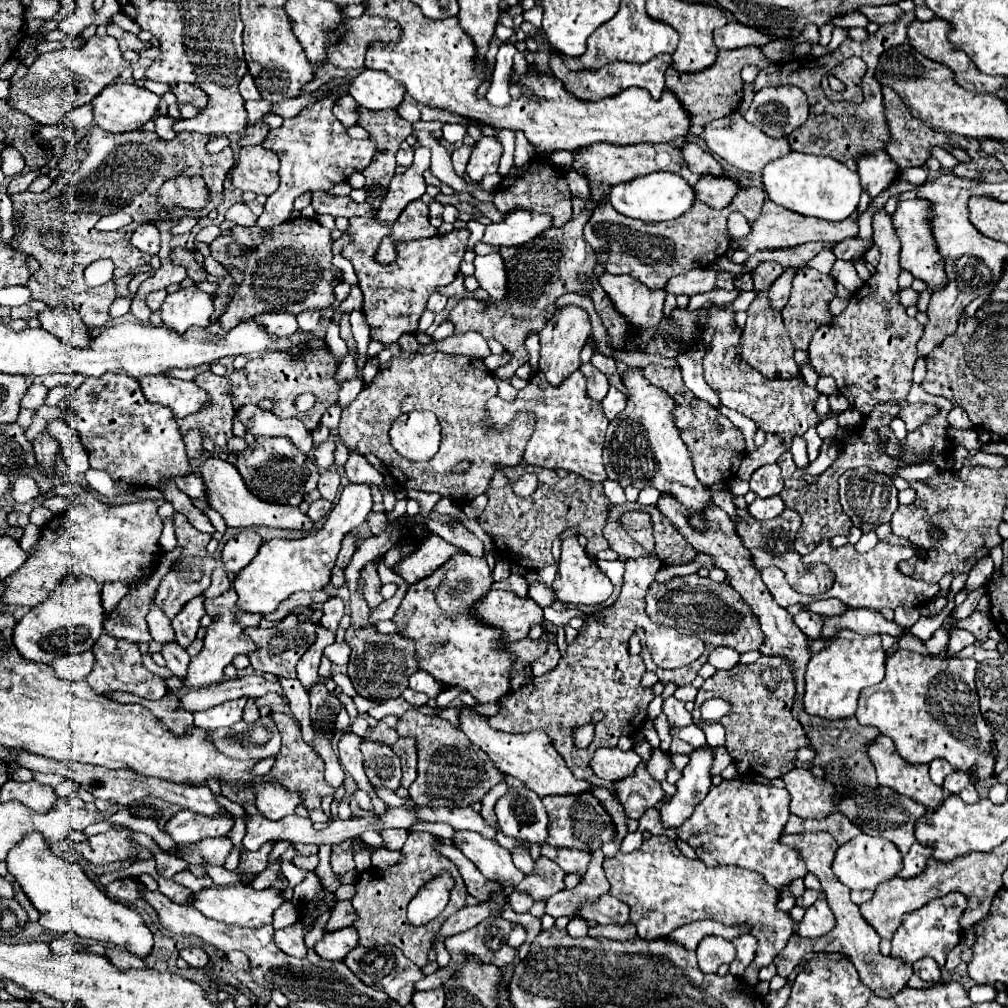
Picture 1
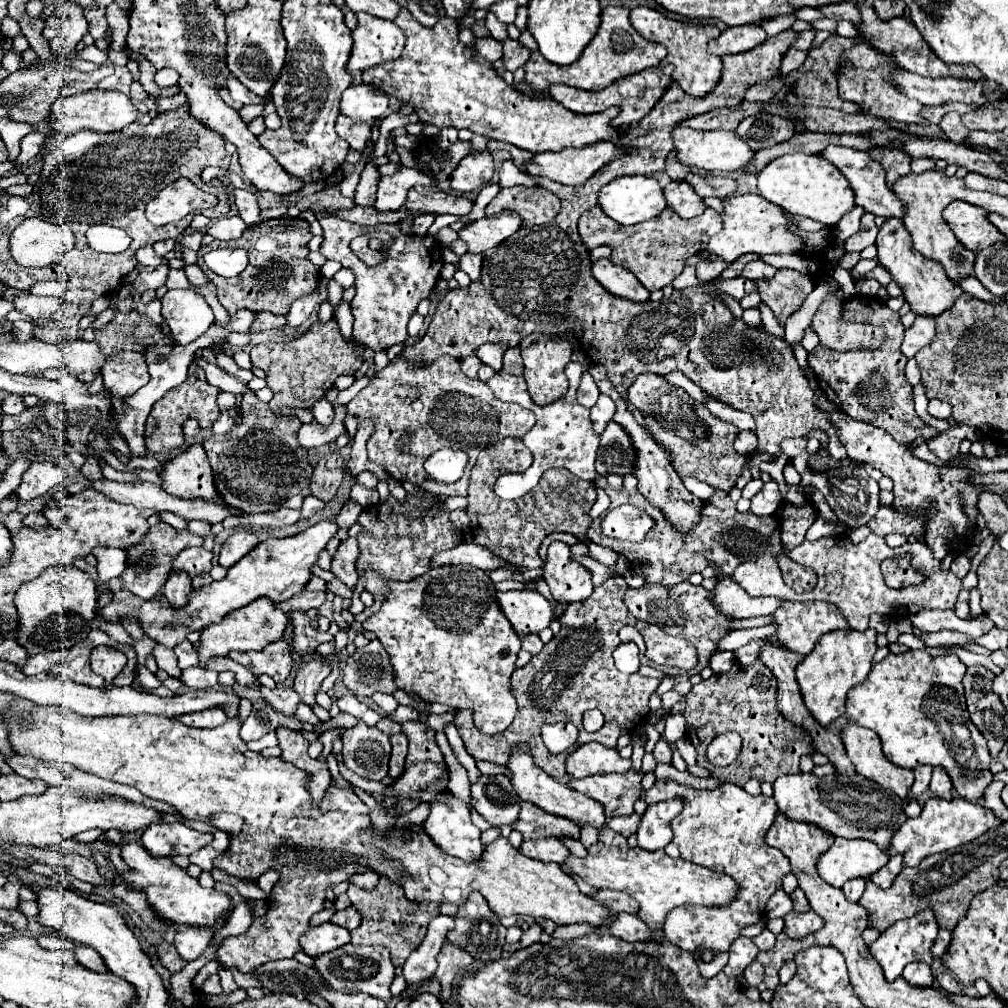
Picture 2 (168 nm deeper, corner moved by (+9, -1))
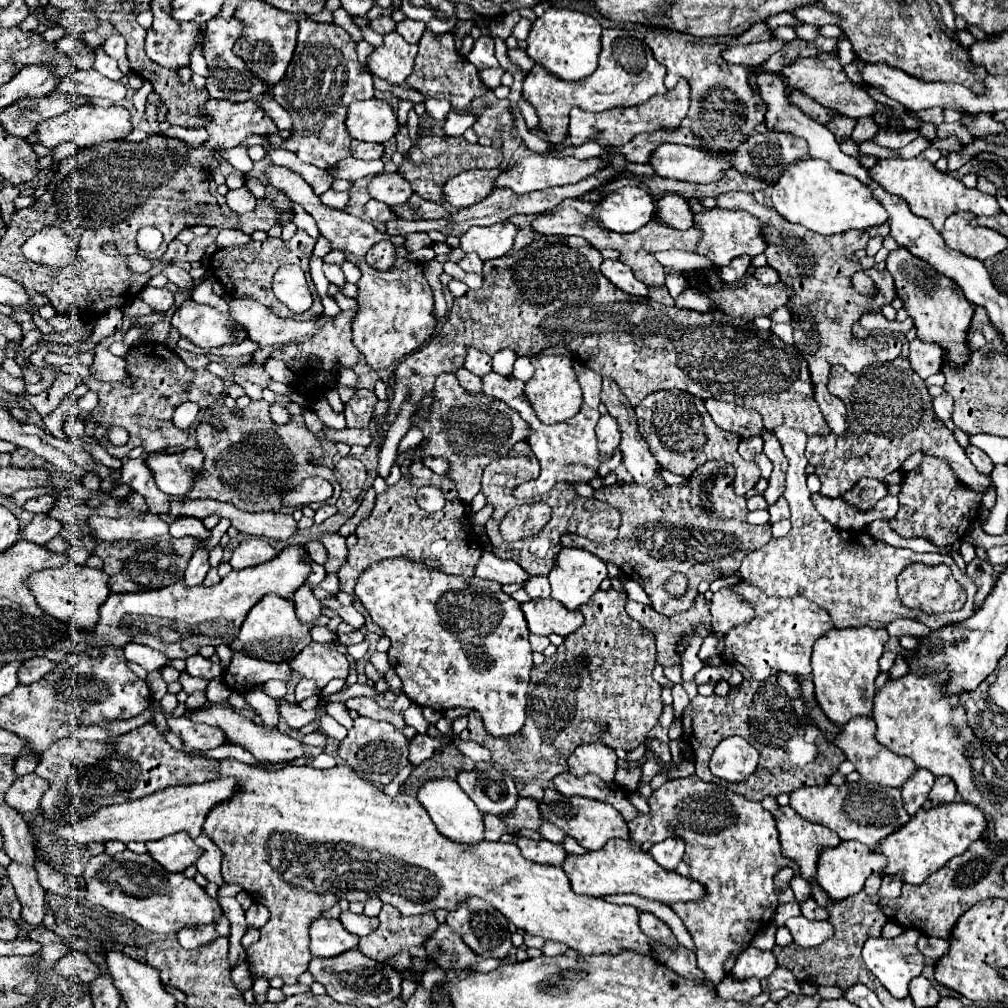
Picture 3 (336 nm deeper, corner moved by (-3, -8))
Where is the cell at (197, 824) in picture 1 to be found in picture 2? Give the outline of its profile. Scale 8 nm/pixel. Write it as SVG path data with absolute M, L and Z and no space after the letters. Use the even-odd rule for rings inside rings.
M153 823L141 835L143 847L153 857L191 855L213 841L213 833L195 831L183 823Z

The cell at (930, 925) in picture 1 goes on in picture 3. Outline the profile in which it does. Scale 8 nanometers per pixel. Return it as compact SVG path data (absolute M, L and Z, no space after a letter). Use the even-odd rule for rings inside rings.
M913 928L905 930L901 936L897 936L895 940L887 940L887 938L869 938L863 946L863 962L867 966L867 970L891 992L893 998L905 998L909 994L907 986L909 982L919 976L923 972L923 960L925 956L915 948L917 938L921 934Z

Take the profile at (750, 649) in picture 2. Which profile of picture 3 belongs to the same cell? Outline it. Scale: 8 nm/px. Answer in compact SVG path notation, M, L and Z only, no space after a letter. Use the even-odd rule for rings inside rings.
M739 580L733 586L733 592L739 594L747 604L753 606L755 616L751 622L739 624L725 634L725 648L721 658L737 668L745 680L767 680L773 674L785 672L801 678L811 676L811 648L825 632L833 628L829 614L803 596L793 598L773 598L765 596L755 584Z

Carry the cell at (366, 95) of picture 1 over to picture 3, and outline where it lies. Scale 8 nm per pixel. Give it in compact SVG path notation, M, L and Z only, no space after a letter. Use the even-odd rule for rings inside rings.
M371 98L349 104L345 126L353 140L383 144L397 134L397 116L385 100Z

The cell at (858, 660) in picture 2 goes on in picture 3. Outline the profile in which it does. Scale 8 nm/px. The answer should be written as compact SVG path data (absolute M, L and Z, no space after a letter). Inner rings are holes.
M845 628L829 630L827 636L821 636L813 646L811 668L813 668L813 686L815 700L825 712L825 716L843 726L849 718L871 716L873 696L875 696L875 678L879 674L879 658L885 650L889 634L885 630L873 628Z

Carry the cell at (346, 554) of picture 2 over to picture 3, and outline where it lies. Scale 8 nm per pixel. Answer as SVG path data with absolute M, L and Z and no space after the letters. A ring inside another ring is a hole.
M323 534L319 536L319 542L323 542L327 550L327 562L323 564L325 572L339 572L341 564L347 560L347 546L345 538L341 534Z

